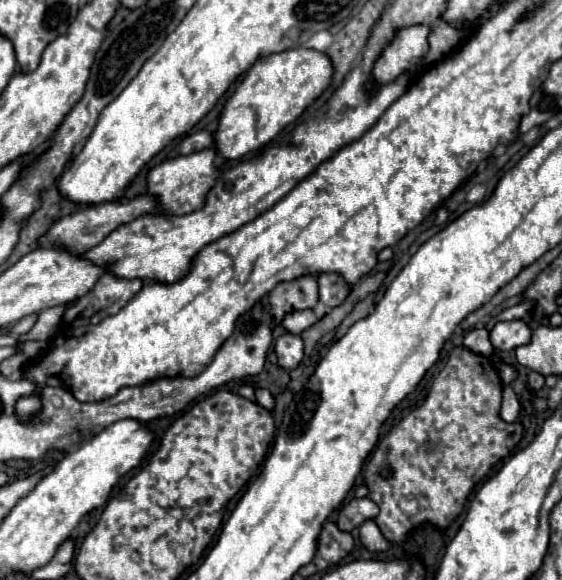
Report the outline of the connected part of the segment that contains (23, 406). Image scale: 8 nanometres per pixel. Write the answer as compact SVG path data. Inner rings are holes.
M30 396L30 398L20 398L18 404L16 404L16 414L22 422L26 422L26 418L38 414L40 410L40 400L36 396Z

